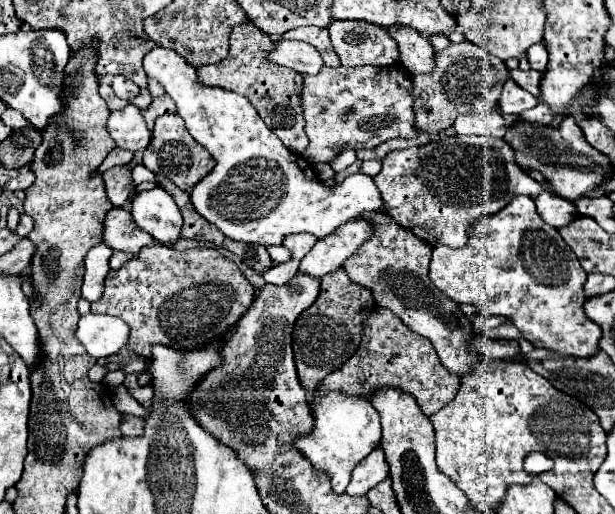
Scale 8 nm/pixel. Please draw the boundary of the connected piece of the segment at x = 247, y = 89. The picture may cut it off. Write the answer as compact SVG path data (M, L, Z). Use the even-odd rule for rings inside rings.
M242 23L232 29L230 33L230 51L228 57L214 65L202 65L202 69L196 69L198 83L206 87L220 87L234 93L240 93L246 97L254 109L260 113L264 123L280 137L280 141L292 151L302 153L308 145L308 137L304 133L304 115L302 115L302 101L298 97L298 89L302 83L302 77L294 73L292 69L286 69L282 65L276 65L268 59L268 49L274 43L270 37L262 31L258 31L254 25Z

